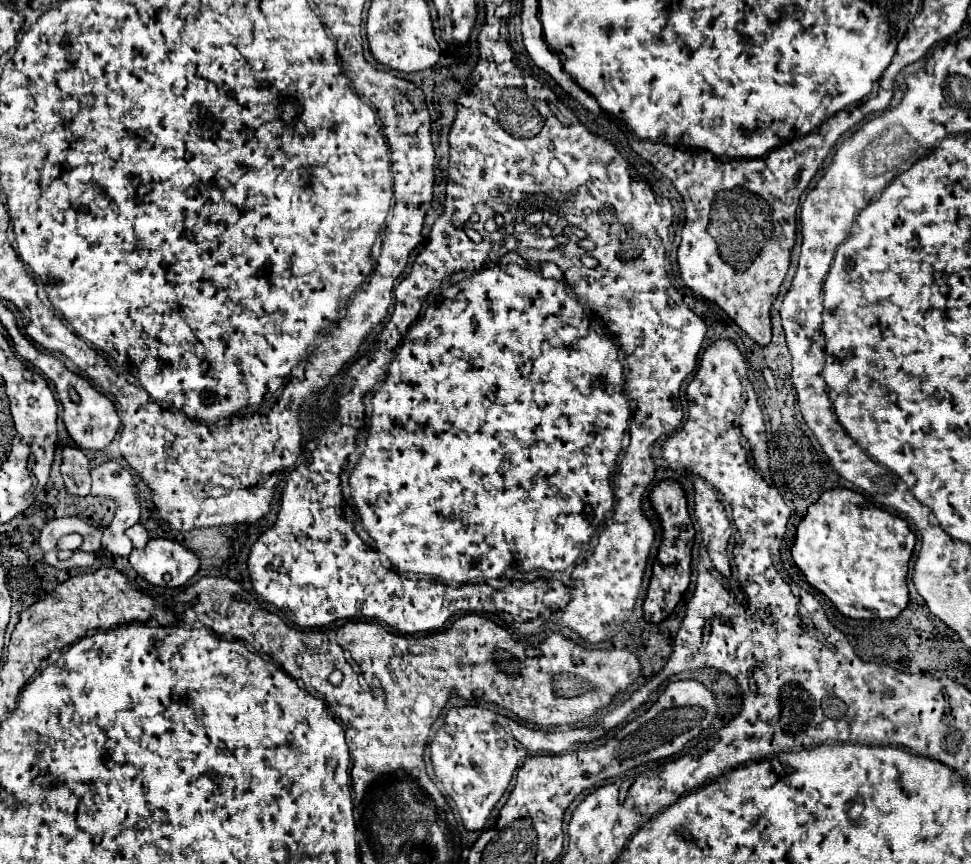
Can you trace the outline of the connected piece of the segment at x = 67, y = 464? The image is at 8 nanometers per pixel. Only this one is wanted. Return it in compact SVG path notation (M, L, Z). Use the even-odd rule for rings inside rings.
M64 448L64 460L60 466L64 484L70 494L88 496L90 492L90 462L80 448Z

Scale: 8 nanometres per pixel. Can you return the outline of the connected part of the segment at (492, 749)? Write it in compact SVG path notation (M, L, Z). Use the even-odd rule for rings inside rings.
M462 706L462 708L448 710L442 728L436 732L436 736L430 742L430 760L432 760L436 778L442 782L446 794L456 802L464 828L482 830L490 812L494 810L496 802L506 792L514 770L520 768L526 762L526 758L530 758L534 754L542 754L542 752L562 754L572 744L574 744L574 728L568 728L564 732L562 730L554 730L554 732L532 730L528 724L522 724L522 722L508 718L504 714L498 714L494 710L480 708L480 706Z

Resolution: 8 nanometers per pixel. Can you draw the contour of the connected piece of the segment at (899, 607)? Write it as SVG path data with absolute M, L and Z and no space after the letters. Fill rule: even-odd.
M834 488L820 496L816 504L812 504L806 516L800 520L796 528L796 538L792 544L792 558L796 566L806 576L808 584L820 590L830 602L848 618L874 619L896 618L908 604L908 562L914 550L914 532L908 528L908 522L880 510L870 504L862 494L848 488Z

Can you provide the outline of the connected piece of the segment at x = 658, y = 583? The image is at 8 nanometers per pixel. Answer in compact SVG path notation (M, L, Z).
M674 480L656 484L654 490L650 492L650 504L662 526L662 542L658 548L656 562L652 564L652 578L650 578L648 594L646 594L642 608L644 608L644 618L648 622L660 624L664 618L672 614L674 606L682 598L682 592L690 584L690 550L694 542L694 526L692 522L688 522L690 514L688 514L684 492Z

